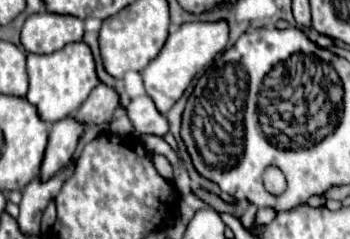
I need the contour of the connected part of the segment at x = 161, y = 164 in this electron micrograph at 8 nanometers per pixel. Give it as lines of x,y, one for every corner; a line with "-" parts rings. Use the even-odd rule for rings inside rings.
154,155
152,160
158,173
167,180
173,179
173,167
163,155

